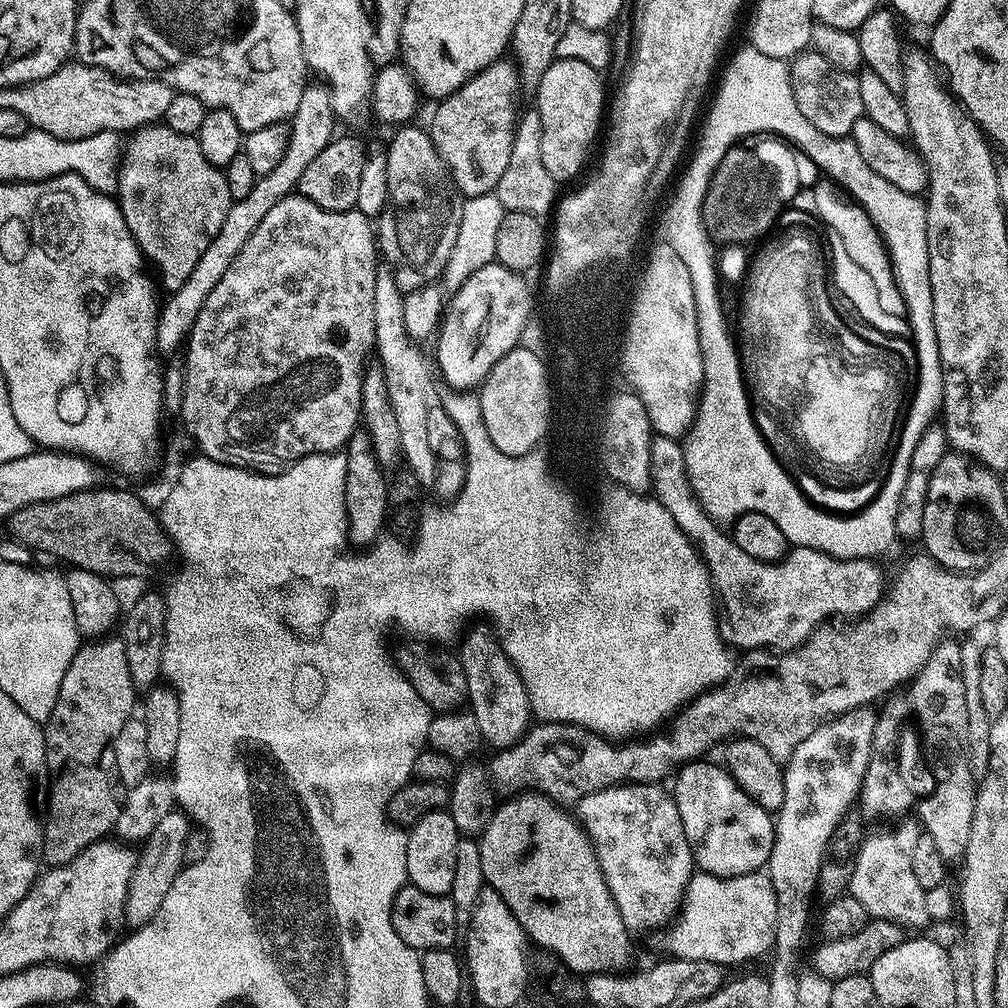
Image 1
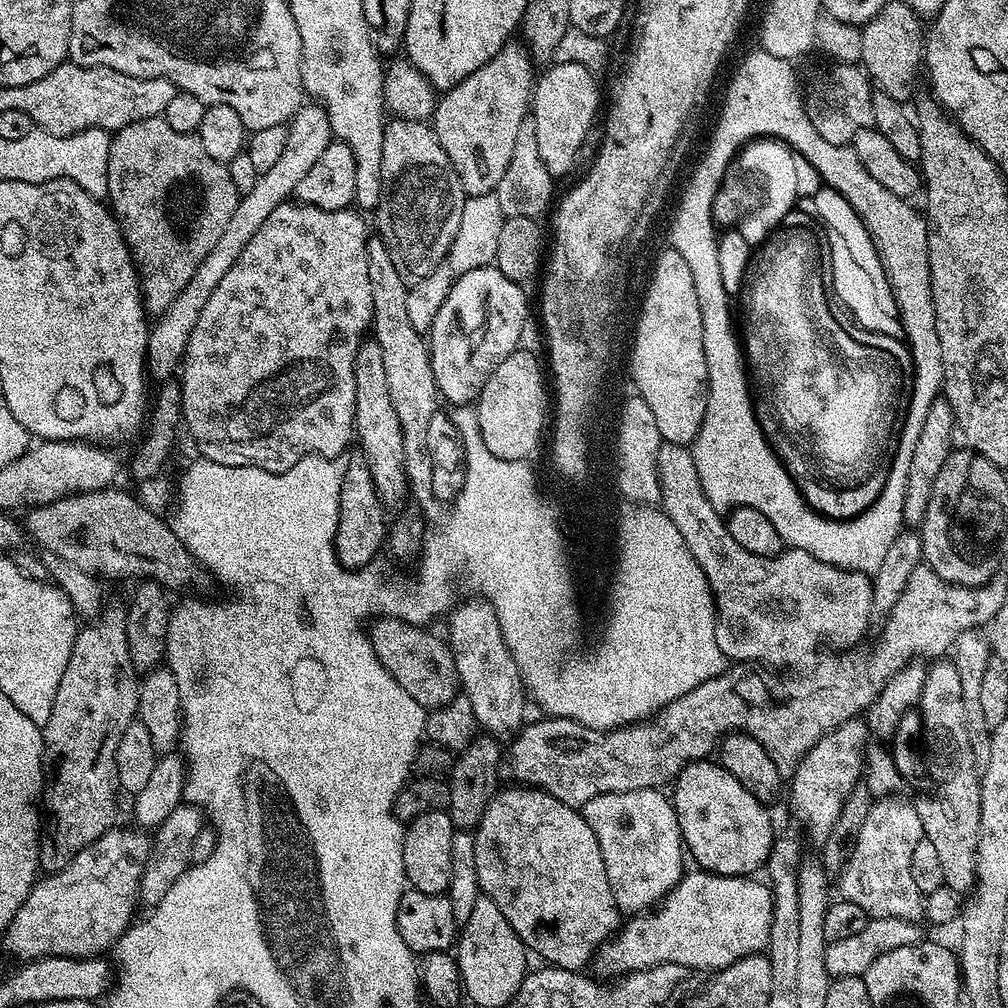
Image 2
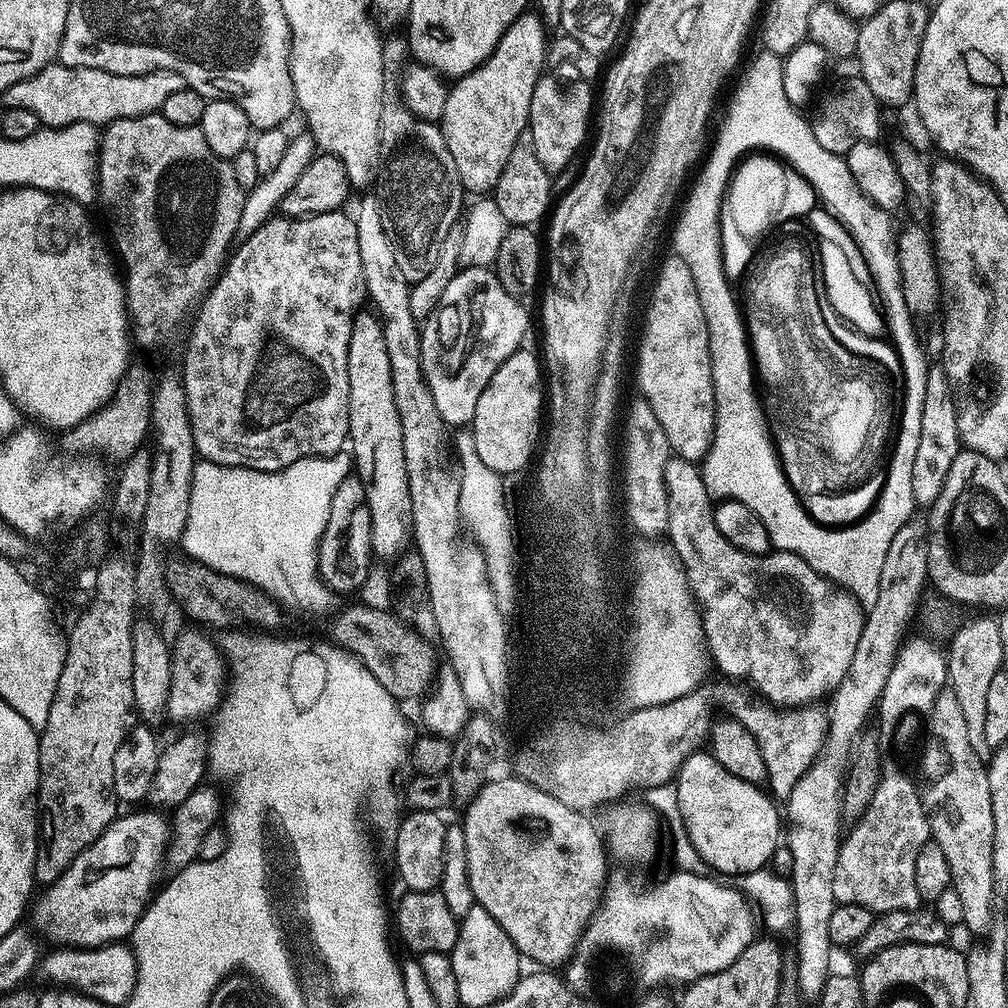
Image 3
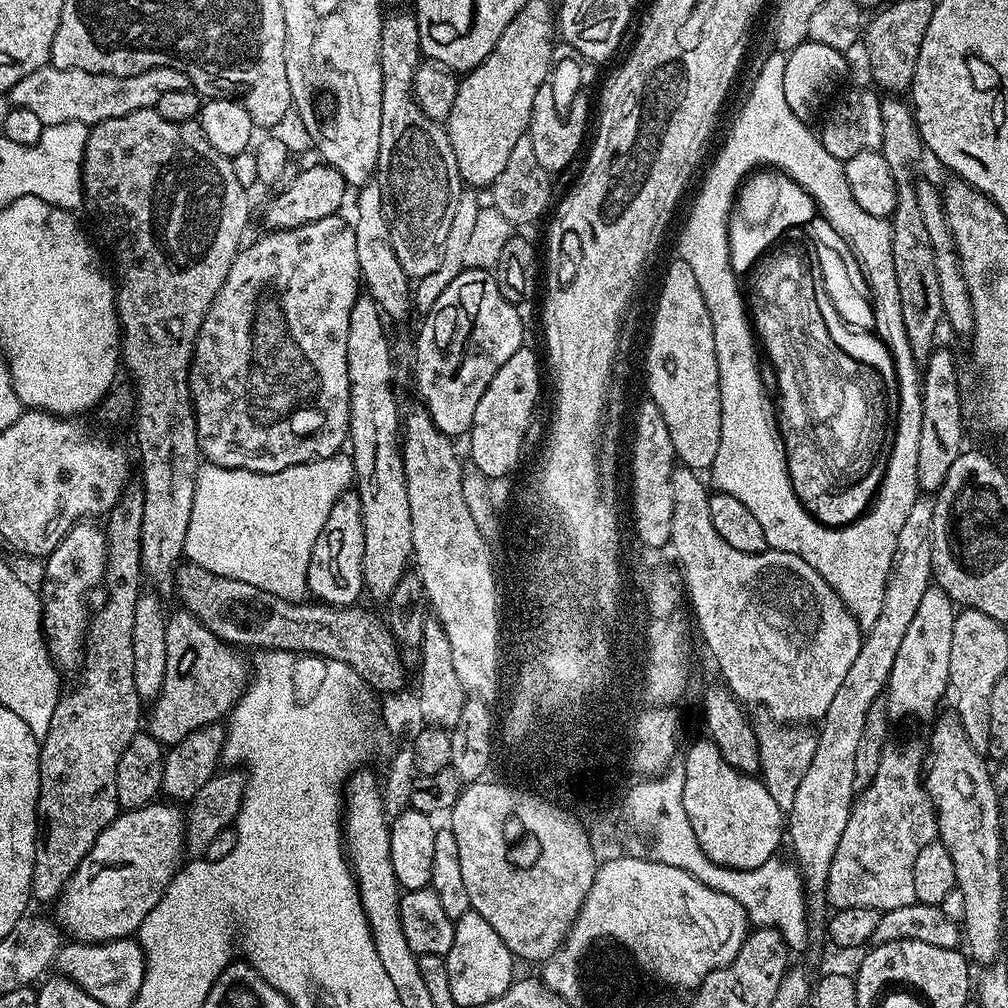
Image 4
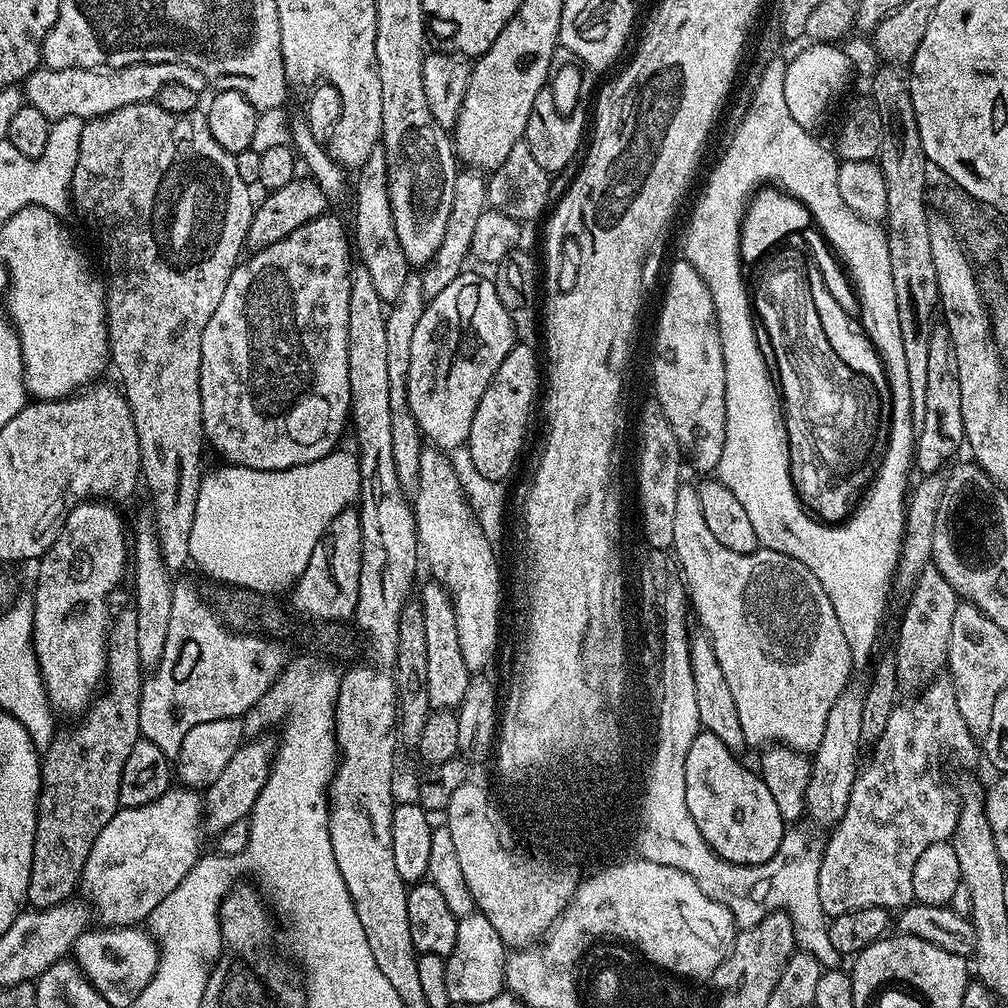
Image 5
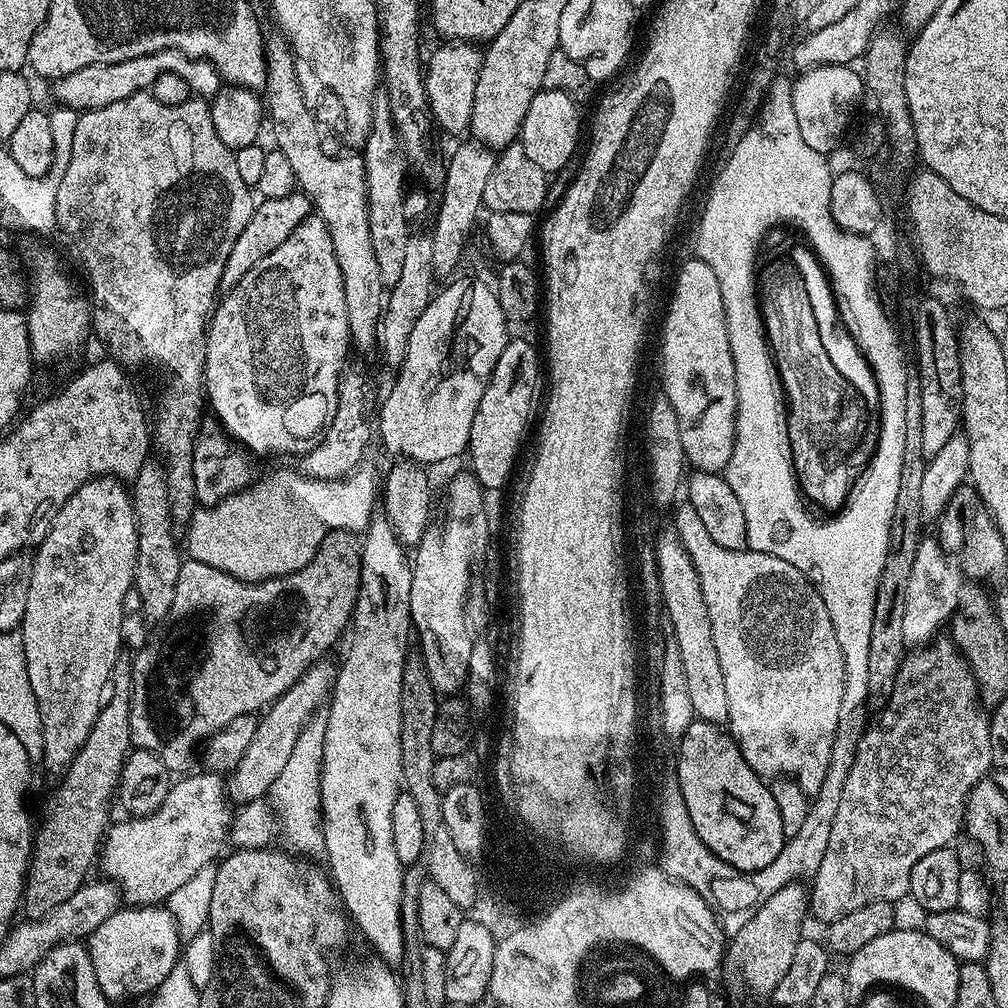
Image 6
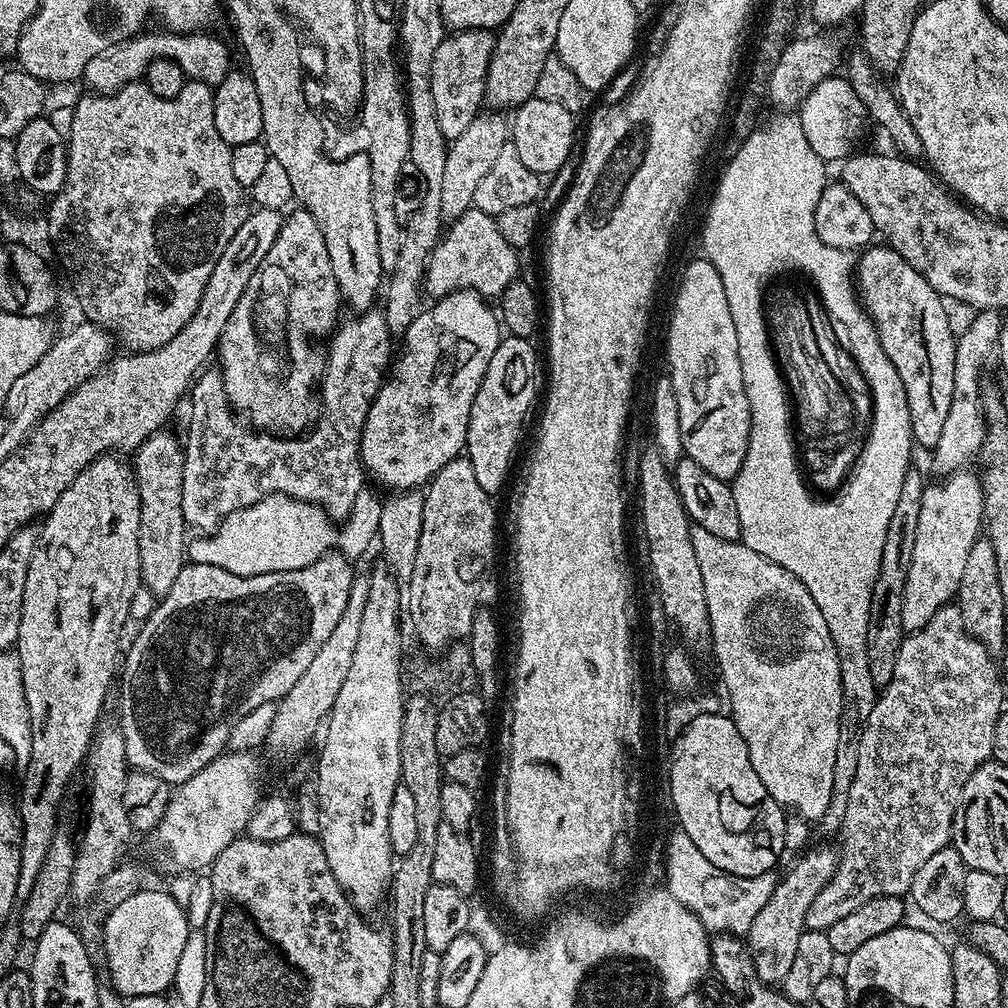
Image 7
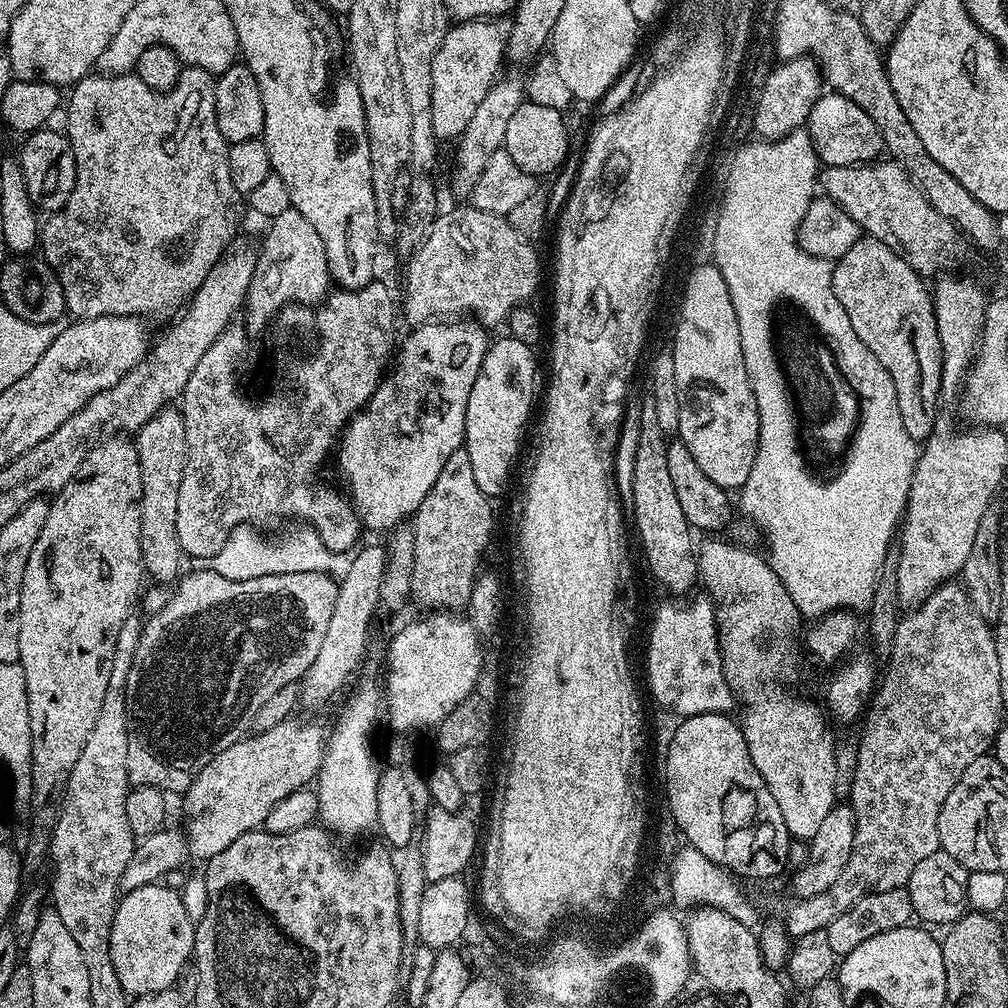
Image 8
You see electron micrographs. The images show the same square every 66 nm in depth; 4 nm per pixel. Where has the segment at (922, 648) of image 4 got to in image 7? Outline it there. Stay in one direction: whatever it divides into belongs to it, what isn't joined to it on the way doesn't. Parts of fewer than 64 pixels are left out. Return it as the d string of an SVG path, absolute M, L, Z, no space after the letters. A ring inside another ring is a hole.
M963 470L945 476L938 484L929 483L922 494L922 508L918 510L918 526L914 537L914 550L910 553L910 568L906 570L906 586L902 602L902 626L905 633L917 632L942 606L953 603L956 591L962 582L962 574L966 571L968 551L981 535L984 518L984 495L980 485L980 477L975 471Z

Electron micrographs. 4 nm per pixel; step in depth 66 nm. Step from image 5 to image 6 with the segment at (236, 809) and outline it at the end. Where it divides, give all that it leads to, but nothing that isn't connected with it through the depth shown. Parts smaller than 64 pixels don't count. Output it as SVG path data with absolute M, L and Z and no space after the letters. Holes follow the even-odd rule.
M318 662L308 668L290 687L267 707L256 723L256 733L246 746L242 758L238 758L238 766L227 773L226 791L233 805L239 806L267 797L274 786L274 778L282 774L286 761L290 758L290 750L294 750L294 742L298 742L298 734L304 725L317 711L316 706L329 697L332 682L335 679L333 665Z

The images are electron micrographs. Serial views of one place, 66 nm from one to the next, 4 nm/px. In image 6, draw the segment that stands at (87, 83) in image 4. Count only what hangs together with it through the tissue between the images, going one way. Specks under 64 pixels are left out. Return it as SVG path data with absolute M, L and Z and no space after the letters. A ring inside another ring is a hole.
M162 50L161 52L155 52L154 54L146 54L142 58L130 58L126 62L118 62L117 64L105 64L103 66L99 64L95 64L94 66L86 66L82 70L74 70L74 74L70 74L69 76L64 76L62 79L55 81L54 88L56 88L56 96L61 105L65 108L75 108L77 112L87 112L90 108L97 108L98 106L110 106L110 102L122 102L122 98L130 98L130 94L138 94L139 92L147 92L151 89L152 84L155 82L155 79L158 78L160 74L166 74L169 71L171 74L178 74L179 77L183 79L183 81L188 82L193 93L199 94L204 98L211 98L216 96L222 87L222 81L220 79L220 75L218 74L218 70L214 67L213 64L208 60L193 60L191 56L187 56L186 54L182 54L178 50Z

